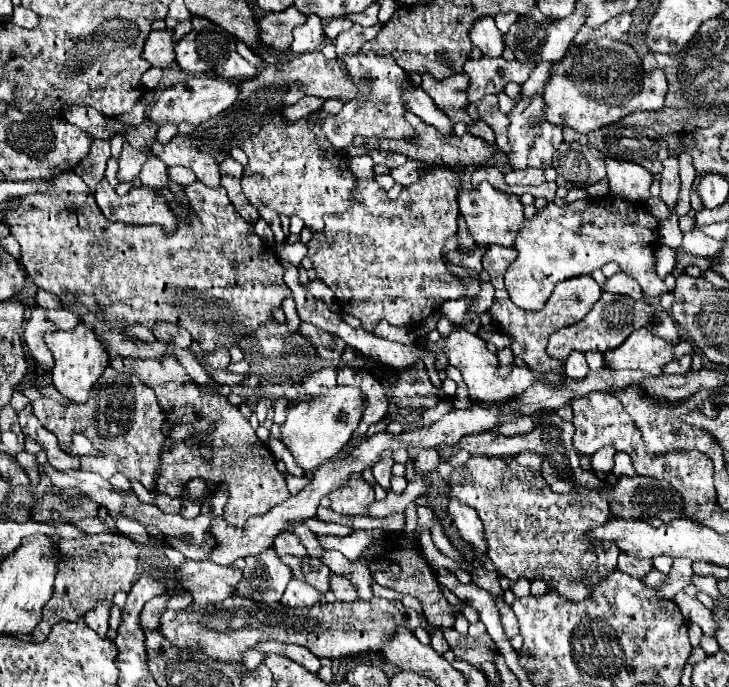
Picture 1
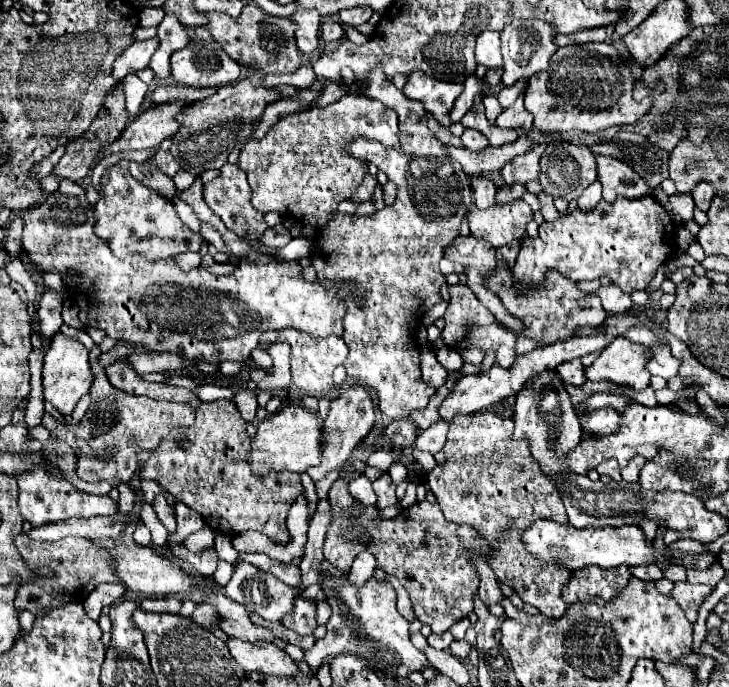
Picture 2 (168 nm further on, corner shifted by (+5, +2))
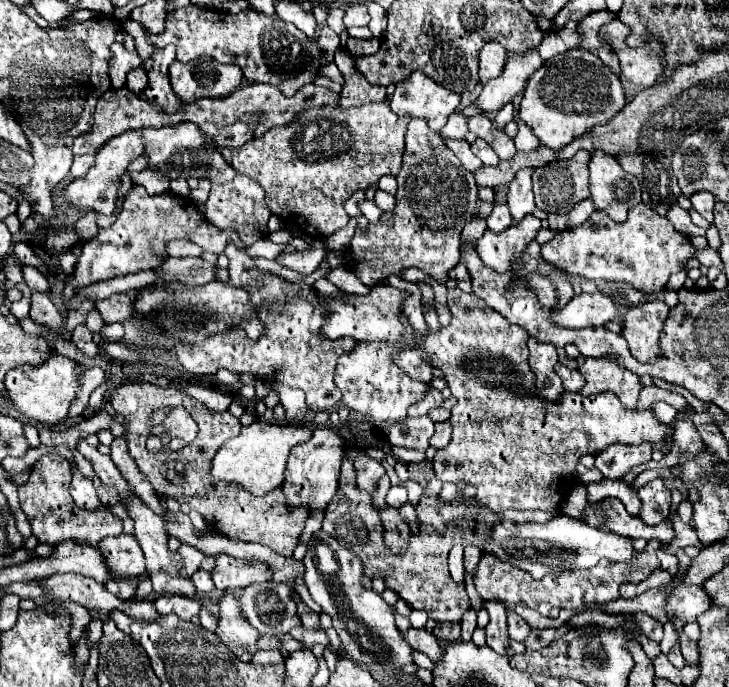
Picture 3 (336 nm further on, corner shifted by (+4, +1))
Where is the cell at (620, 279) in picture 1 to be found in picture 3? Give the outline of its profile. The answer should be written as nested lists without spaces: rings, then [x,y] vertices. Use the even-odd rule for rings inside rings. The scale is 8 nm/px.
[[[600,292],[574,296],[566,306],[552,312],[550,322],[560,328],[580,330],[580,328],[596,328],[604,326],[616,316],[616,306],[610,298]]]

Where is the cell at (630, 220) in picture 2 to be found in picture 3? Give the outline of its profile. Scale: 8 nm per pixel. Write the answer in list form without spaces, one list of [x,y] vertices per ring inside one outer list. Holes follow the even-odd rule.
[[[646,204],[632,208],[628,220],[622,224],[608,220],[604,212],[592,212],[582,226],[556,232],[540,252],[546,262],[564,272],[588,280],[624,280],[644,294],[660,294],[666,288],[672,270],[680,272],[686,262],[696,258],[692,240],[676,232],[666,216],[652,212]]]

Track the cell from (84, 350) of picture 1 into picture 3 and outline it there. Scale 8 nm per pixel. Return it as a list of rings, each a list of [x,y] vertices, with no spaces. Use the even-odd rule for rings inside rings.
[[[52,352],[50,360],[36,366],[22,366],[16,370],[10,370],[4,378],[6,384],[6,398],[14,404],[14,408],[36,422],[42,424],[60,424],[64,420],[64,416],[68,414],[70,402],[76,396],[76,390],[80,386],[78,376],[76,376],[76,362],[72,358],[66,358],[58,352]]]

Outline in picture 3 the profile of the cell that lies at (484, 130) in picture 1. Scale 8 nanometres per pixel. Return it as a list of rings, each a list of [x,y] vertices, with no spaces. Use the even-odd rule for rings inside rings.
[[[476,140],[474,144],[472,144],[472,152],[486,164],[486,166],[496,166],[500,160],[498,160],[498,156],[492,152],[492,146],[486,142],[486,140]]]

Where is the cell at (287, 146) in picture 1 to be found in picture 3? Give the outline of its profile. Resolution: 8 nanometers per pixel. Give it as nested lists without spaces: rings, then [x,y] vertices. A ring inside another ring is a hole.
[[[388,102],[384,104],[364,104],[364,108],[348,108],[348,110],[324,110],[328,114],[324,114],[322,118],[326,118],[326,122],[330,122],[330,158],[318,160],[318,162],[308,162],[308,160],[300,160],[294,158],[294,140],[298,140],[302,126],[298,124],[290,124],[290,126],[280,126],[280,128],[272,128],[268,130],[262,138],[252,140],[248,144],[244,144],[242,148],[232,152],[232,168],[236,168],[236,172],[250,176],[252,180],[256,180],[264,192],[266,192],[266,204],[268,208],[280,216],[290,220],[298,230],[302,230],[304,234],[312,236],[312,238],[326,238],[330,234],[334,234],[336,230],[344,228],[350,220],[350,216],[344,210],[344,202],[356,192],[356,190],[368,190],[370,186],[378,184],[378,180],[382,176],[396,176],[402,168],[402,154],[404,154],[404,136],[406,136],[406,126],[410,122],[410,118],[402,118],[396,116],[390,108]]]

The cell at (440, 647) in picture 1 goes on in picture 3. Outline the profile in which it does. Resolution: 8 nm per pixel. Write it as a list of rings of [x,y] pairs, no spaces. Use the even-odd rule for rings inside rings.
[[[444,622],[434,628],[434,636],[442,640],[460,640],[460,622]]]

